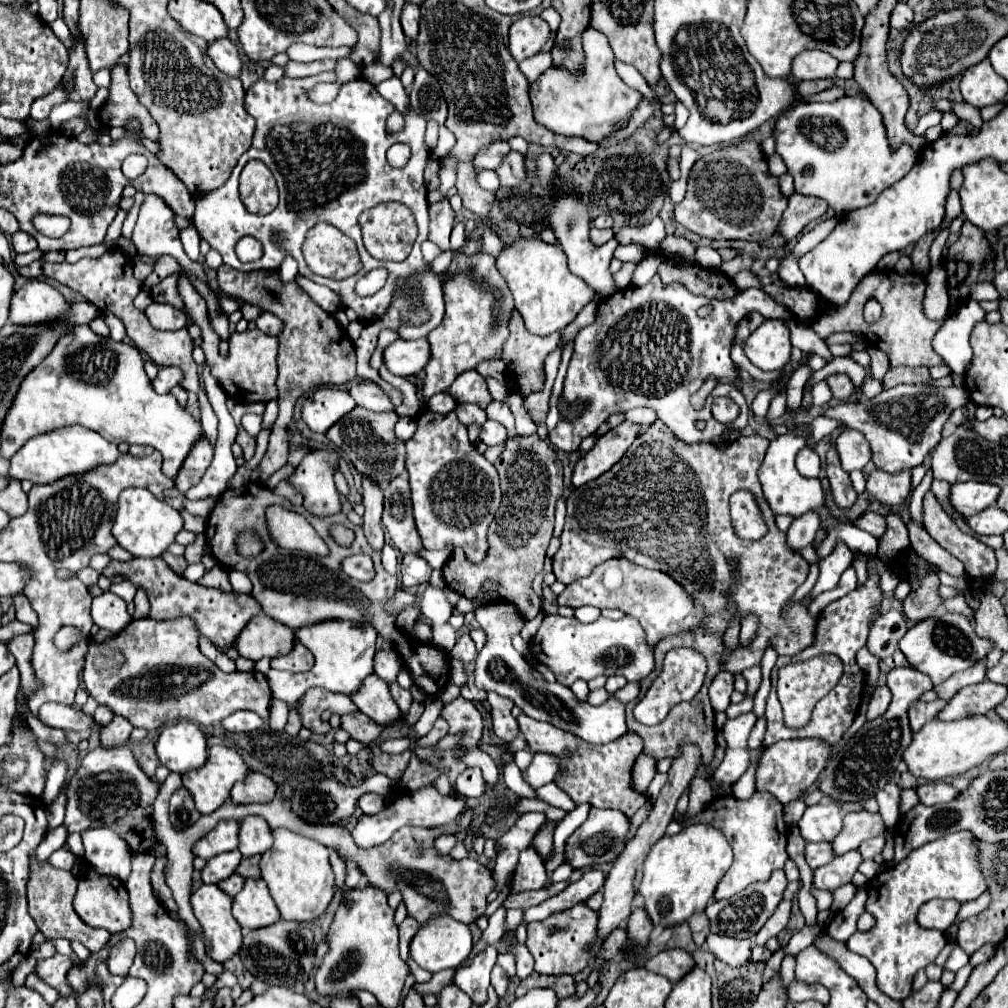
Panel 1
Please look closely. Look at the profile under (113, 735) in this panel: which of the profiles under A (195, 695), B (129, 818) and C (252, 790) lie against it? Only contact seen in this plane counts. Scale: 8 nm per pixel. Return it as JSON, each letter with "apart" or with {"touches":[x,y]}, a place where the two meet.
{"A":{"touches":[126,719]},"B":{"touches":[112,747]},"C":"apart"}

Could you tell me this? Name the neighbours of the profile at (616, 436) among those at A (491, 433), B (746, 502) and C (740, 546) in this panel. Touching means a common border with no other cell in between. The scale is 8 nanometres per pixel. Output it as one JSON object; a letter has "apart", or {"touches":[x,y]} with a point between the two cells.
{"A":"apart","B":"apart","C":{"touches":[612,466]}}

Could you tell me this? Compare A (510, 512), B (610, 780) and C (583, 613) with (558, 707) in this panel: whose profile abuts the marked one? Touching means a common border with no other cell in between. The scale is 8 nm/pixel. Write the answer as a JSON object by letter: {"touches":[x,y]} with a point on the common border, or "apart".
{"A":{"touches":[513,607]},"B":{"touches":[572,732]},"C":"apart"}

